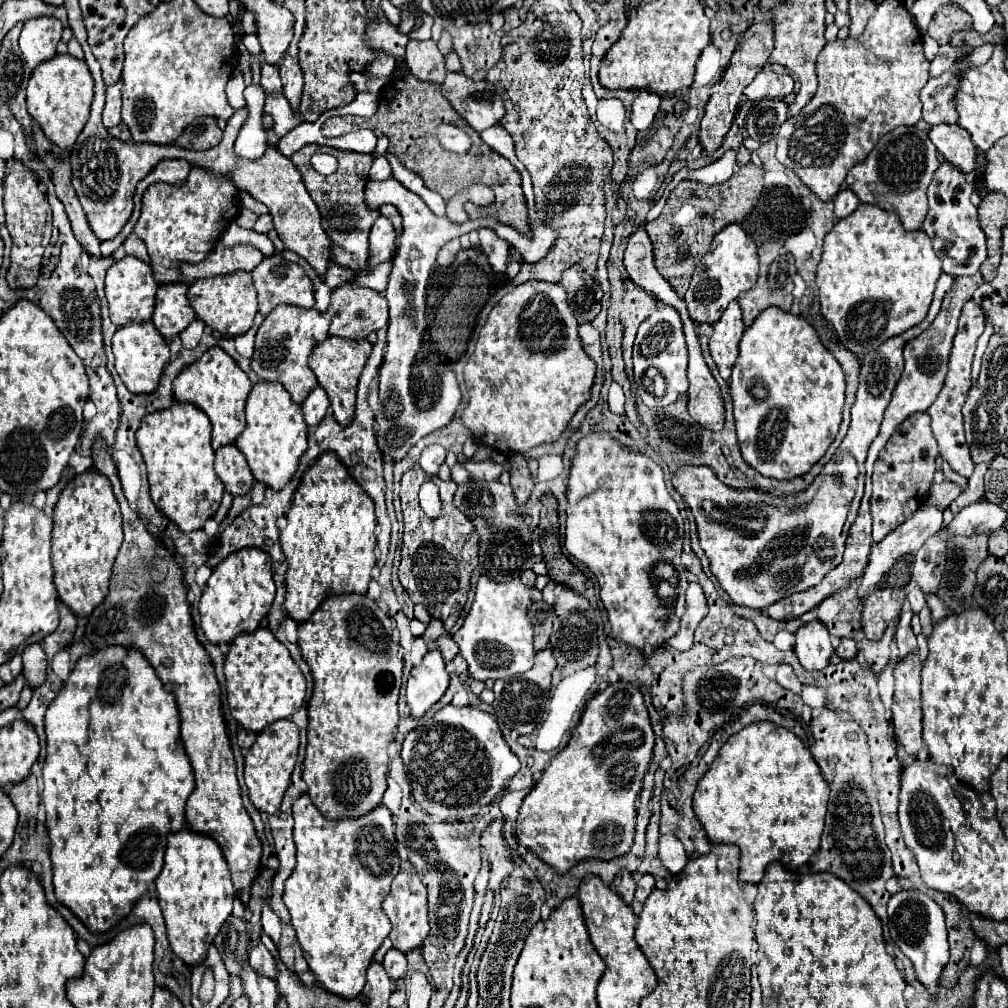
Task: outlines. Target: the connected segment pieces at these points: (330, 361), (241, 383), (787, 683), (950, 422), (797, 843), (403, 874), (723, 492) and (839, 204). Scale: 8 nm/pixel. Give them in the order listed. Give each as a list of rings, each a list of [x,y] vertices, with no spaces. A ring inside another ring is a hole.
[[[328,337],[324,343],[316,345],[308,365],[314,371],[318,385],[328,393],[330,399],[330,407],[332,413],[336,417],[336,421],[340,425],[350,425],[350,421],[354,419],[354,409],[356,409],[356,385],[358,385],[358,377],[370,357],[370,343],[364,341],[356,341],[356,339],[342,339],[342,337]]]
[[[220,347],[208,349],[196,363],[188,365],[174,379],[174,399],[178,403],[192,403],[202,409],[212,423],[212,447],[218,451],[224,445],[230,445],[246,427],[244,403],[252,389],[248,375],[238,367],[238,363]]]
[[[778,665],[776,667],[776,681],[782,687],[786,687],[786,689],[790,689],[794,693],[800,693],[802,691],[802,683],[798,681],[798,677],[794,675],[794,671],[792,671],[790,665]]]
[[[968,301],[962,309],[960,315],[960,325],[958,325],[958,333],[954,337],[954,347],[952,347],[952,355],[950,355],[950,371],[946,377],[946,383],[938,395],[938,399],[934,401],[934,405],[928,409],[928,415],[932,417],[932,433],[938,441],[940,447],[940,455],[944,457],[944,461],[948,461],[948,465],[952,467],[952,471],[960,473],[962,477],[970,477],[974,471],[974,463],[970,459],[970,451],[966,447],[966,439],[964,439],[964,427],[962,427],[962,403],[966,401],[968,389],[972,387],[972,377],[970,377],[970,365],[972,365],[972,357],[974,357],[974,349],[976,349],[976,341],[978,337],[984,333],[984,311],[974,303]]]
[[[760,721],[760,723],[750,723],[748,727],[744,727],[736,735],[732,735],[722,745],[722,749],[720,749],[718,757],[714,759],[710,771],[702,777],[702,781],[696,787],[696,793],[694,793],[694,813],[696,813],[702,829],[706,831],[706,837],[710,839],[710,843],[732,843],[732,845],[738,845],[740,847],[740,875],[738,875],[738,881],[740,883],[760,883],[766,867],[772,861],[782,863],[786,869],[796,869],[796,867],[804,865],[818,851],[818,843],[820,843],[820,835],[822,835],[822,827],[824,827],[824,815],[826,815],[826,801],[828,801],[826,781],[824,781],[824,777],[822,777],[816,761],[812,759],[810,751],[804,747],[804,743],[792,731],[788,731],[784,727],[778,727],[774,723]]]
[[[402,861],[400,871],[394,877],[394,883],[390,887],[390,893],[382,903],[382,909],[392,923],[390,941],[398,951],[410,953],[410,951],[414,951],[416,947],[422,945],[422,941],[426,939],[426,935],[430,931],[430,927],[428,927],[428,907],[426,907],[426,887],[422,887],[422,881],[418,879],[418,873],[414,871],[414,865],[410,861]]]
[[[942,273],[926,319],[920,325],[888,339],[878,351],[870,351],[870,355],[864,357],[848,435],[816,477],[812,497],[808,495],[802,505],[774,507],[768,501],[758,505],[750,503],[744,497],[744,491],[726,487],[710,467],[686,465],[674,473],[672,485],[680,495],[684,495],[696,517],[700,547],[710,559],[710,571],[736,605],[764,609],[792,593],[800,593],[818,585],[822,577],[842,561],[846,541],[844,531],[850,525],[852,499],[864,485],[864,461],[868,447],[880,431],[882,415],[902,375],[904,345],[918,337],[934,321],[952,283],[954,277]]]
[[[850,189],[840,191],[840,195],[834,197],[834,215],[836,215],[838,219],[844,219],[844,217],[848,217],[858,205],[860,205],[860,199],[858,199]]]

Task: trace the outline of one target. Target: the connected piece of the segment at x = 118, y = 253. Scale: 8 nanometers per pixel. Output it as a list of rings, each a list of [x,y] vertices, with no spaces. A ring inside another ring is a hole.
[[[134,233],[124,241],[124,245],[122,245],[120,249],[116,249],[116,251],[112,253],[112,259],[114,259],[114,261],[120,261],[120,259],[124,259],[124,257],[128,257],[128,255],[142,259],[144,263],[150,261],[148,251],[146,251],[146,245],[144,245]]]

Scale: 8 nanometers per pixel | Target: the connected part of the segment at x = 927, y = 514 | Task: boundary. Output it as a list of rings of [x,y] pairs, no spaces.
[[[924,505],[920,511],[916,511],[906,523],[902,523],[900,527],[896,527],[890,535],[886,535],[886,539],[882,539],[880,543],[872,545],[870,549],[870,561],[868,567],[864,571],[864,575],[860,577],[860,585],[858,585],[858,597],[864,599],[868,595],[868,591],[882,579],[885,571],[889,571],[893,564],[903,555],[916,553],[925,543],[928,537],[936,535],[942,527],[942,511],[932,507],[932,505]]]

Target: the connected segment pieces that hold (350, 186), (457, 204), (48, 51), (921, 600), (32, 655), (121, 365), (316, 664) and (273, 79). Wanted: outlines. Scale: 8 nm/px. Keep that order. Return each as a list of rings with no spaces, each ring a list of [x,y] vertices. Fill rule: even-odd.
[[[306,145],[300,151],[296,151],[292,157],[292,163],[302,175],[302,181],[312,197],[312,201],[318,205],[320,217],[322,217],[322,229],[326,231],[330,239],[330,261],[334,261],[340,267],[348,267],[354,273],[366,271],[368,269],[368,259],[370,259],[370,243],[368,243],[368,233],[372,223],[380,217],[378,209],[370,209],[364,203],[364,185],[368,181],[368,171],[372,157],[364,153],[354,153],[354,151],[340,151],[340,149],[330,149],[324,145]],[[314,153],[330,153],[338,159],[338,171],[332,175],[320,175],[310,167],[310,157]]]
[[[456,195],[456,197],[448,203],[446,215],[448,215],[448,219],[450,219],[452,223],[456,223],[456,225],[460,225],[460,223],[464,223],[464,221],[468,219],[468,215],[464,213],[464,203],[462,203],[462,197],[460,197],[460,195]]]
[[[38,17],[38,19],[26,21],[20,33],[20,49],[26,65],[34,69],[38,63],[52,59],[56,55],[56,45],[60,43],[60,37],[62,37],[62,23],[56,17]]]
[[[915,588],[914,591],[911,591],[907,596],[907,600],[913,614],[919,614],[926,604],[924,593],[920,588]]]
[[[34,643],[22,651],[22,675],[26,679],[26,685],[32,689],[40,687],[46,681],[48,671],[48,659],[44,655],[44,649],[40,643]]]
[[[152,321],[146,323],[132,323],[126,327],[120,327],[112,339],[112,351],[116,355],[116,371],[126,385],[126,389],[134,395],[148,395],[158,387],[160,375],[164,371],[164,365],[170,359],[168,345],[164,337],[158,333]]]
[[[354,593],[328,597],[314,611],[314,615],[298,627],[298,647],[302,651],[304,661],[308,663],[310,671],[312,671],[312,679],[314,679],[314,691],[308,701],[308,749],[306,749],[302,779],[308,785],[308,797],[322,811],[322,815],[326,815],[326,819],[356,819],[356,817],[370,813],[372,809],[376,809],[382,803],[382,795],[386,791],[388,763],[390,763],[388,745],[394,741],[394,731],[398,725],[398,705],[396,703],[398,703],[398,691],[400,691],[400,683],[402,683],[402,657],[400,657],[400,647],[392,637],[392,631],[394,631],[394,627],[392,627],[392,619],[388,617],[388,613],[376,601],[372,601],[368,595],[354,595]]]
[[[262,63],[262,89],[268,93],[282,93],[282,81],[278,75],[278,69],[274,65]]]

